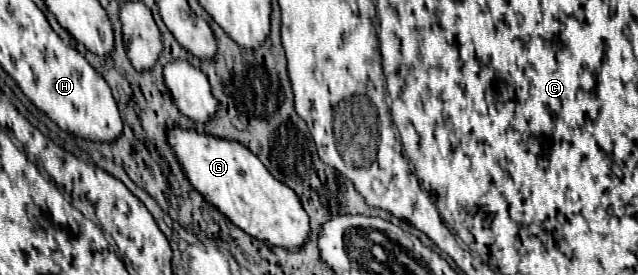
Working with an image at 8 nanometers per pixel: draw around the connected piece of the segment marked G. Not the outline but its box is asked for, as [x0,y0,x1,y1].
[168,129,310,251]

